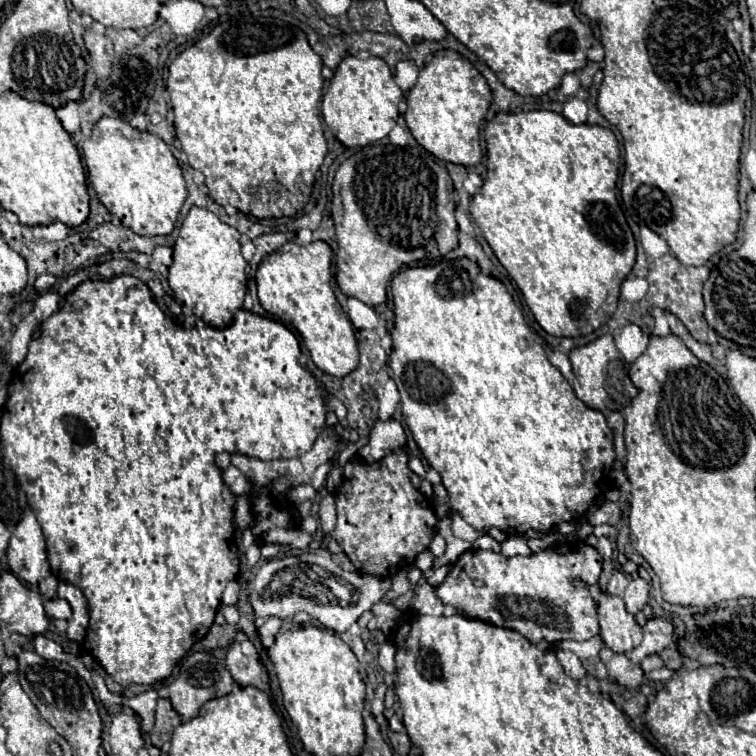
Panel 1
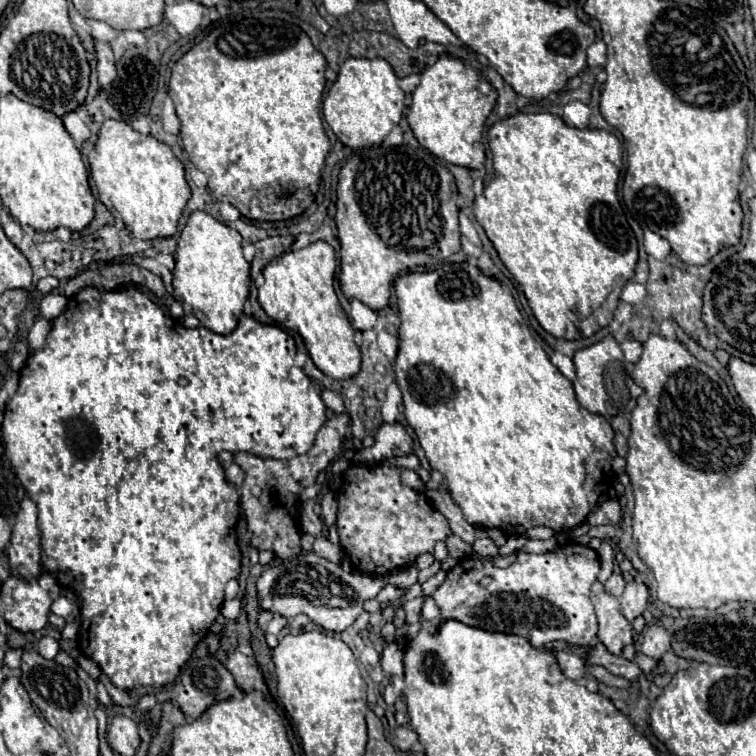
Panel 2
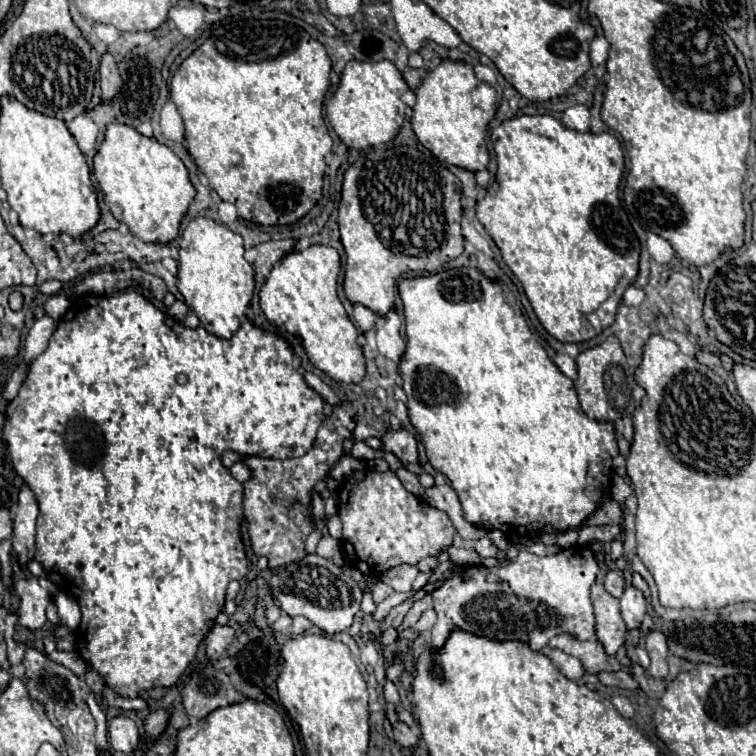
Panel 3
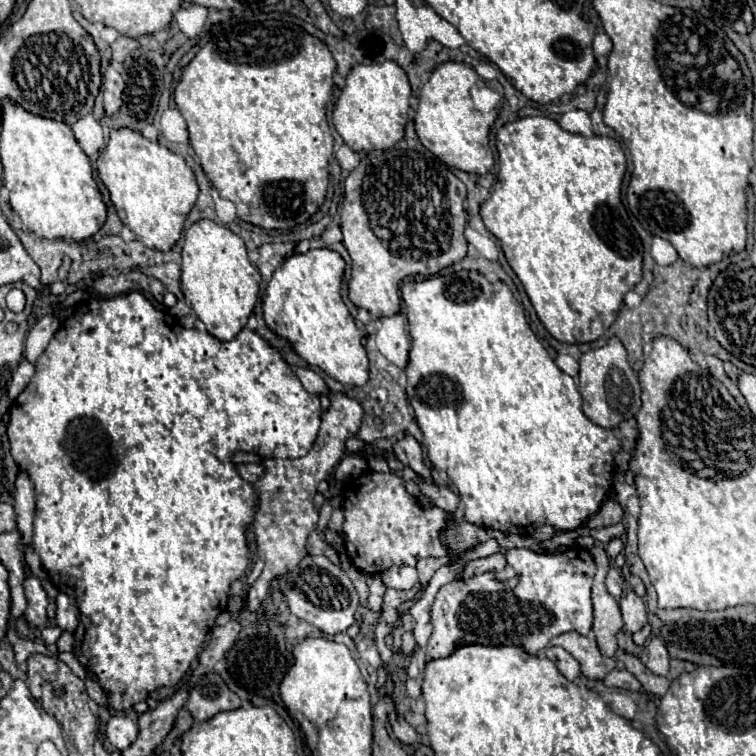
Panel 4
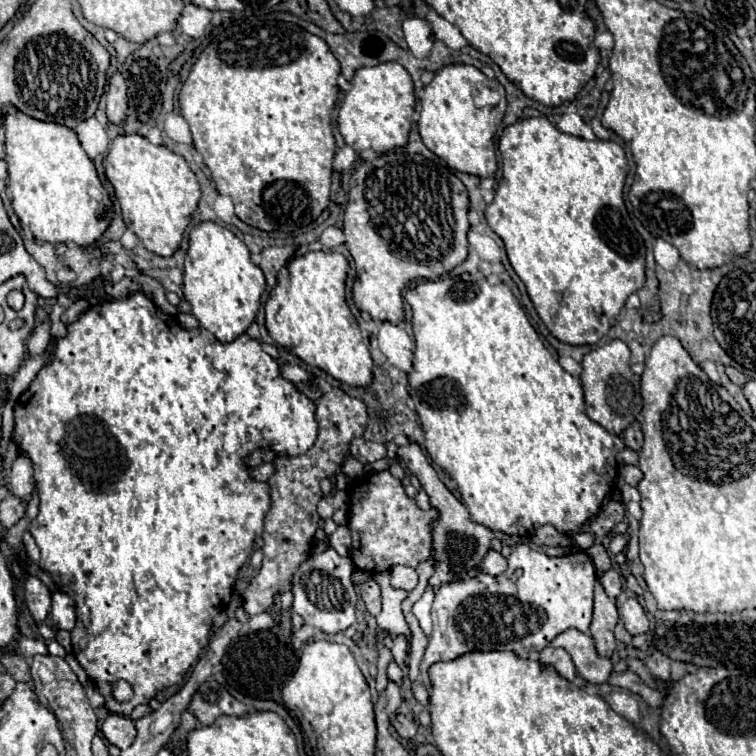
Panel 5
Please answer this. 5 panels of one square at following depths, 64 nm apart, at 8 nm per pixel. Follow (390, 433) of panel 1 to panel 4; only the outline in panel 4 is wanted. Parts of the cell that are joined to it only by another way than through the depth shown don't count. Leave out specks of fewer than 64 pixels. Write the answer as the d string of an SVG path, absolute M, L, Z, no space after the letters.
M406 434L402 440L394 442L392 450L394 450L396 458L398 458L404 466L410 466L416 474L424 476L428 482L432 480L432 478L430 478L430 468L426 468L424 462L422 462L422 448L420 448L420 444L416 442L414 436Z

